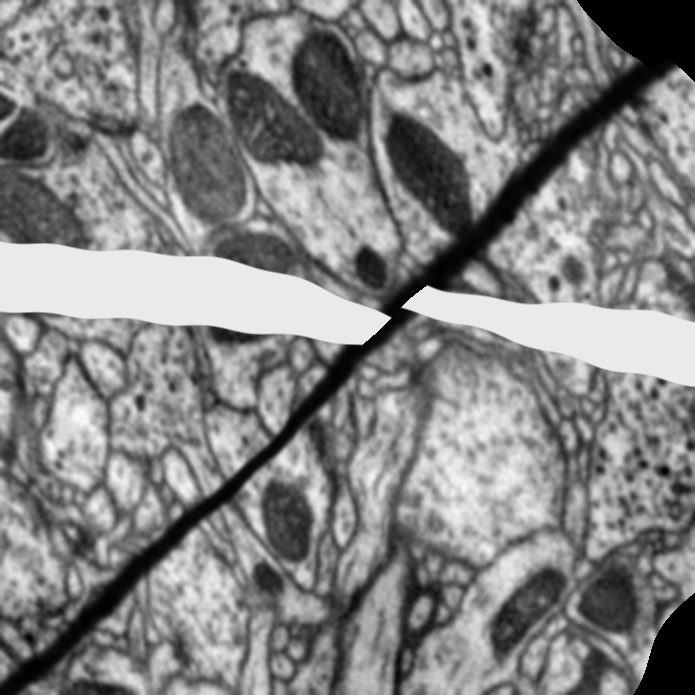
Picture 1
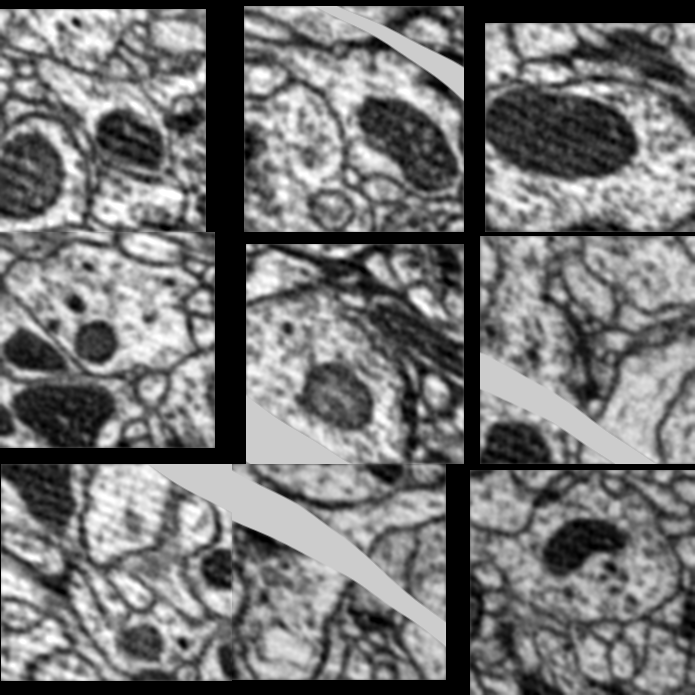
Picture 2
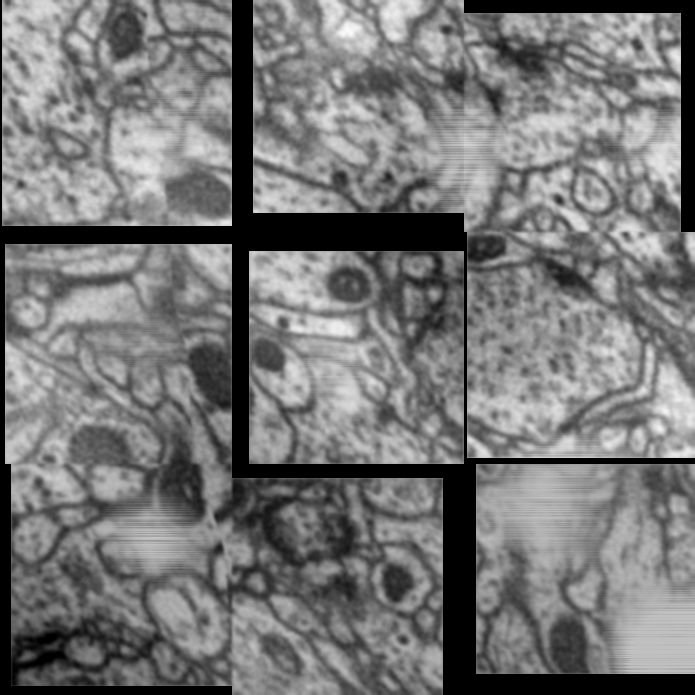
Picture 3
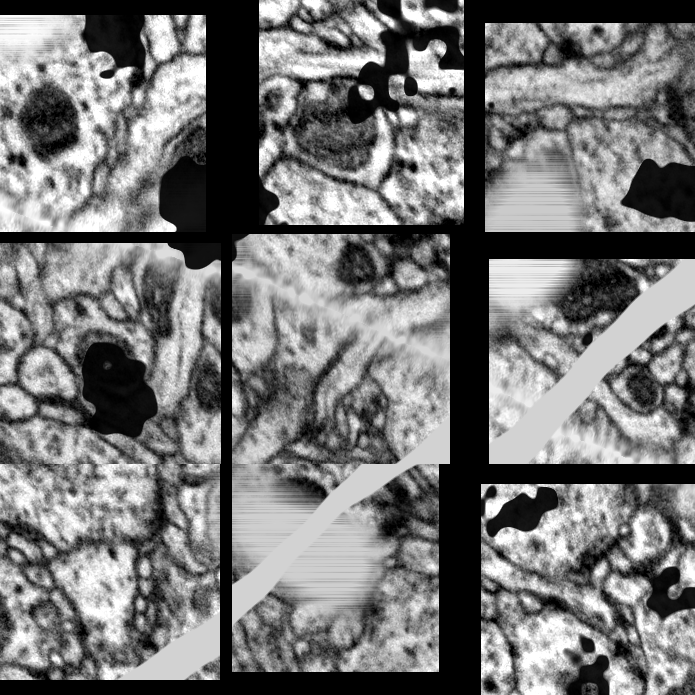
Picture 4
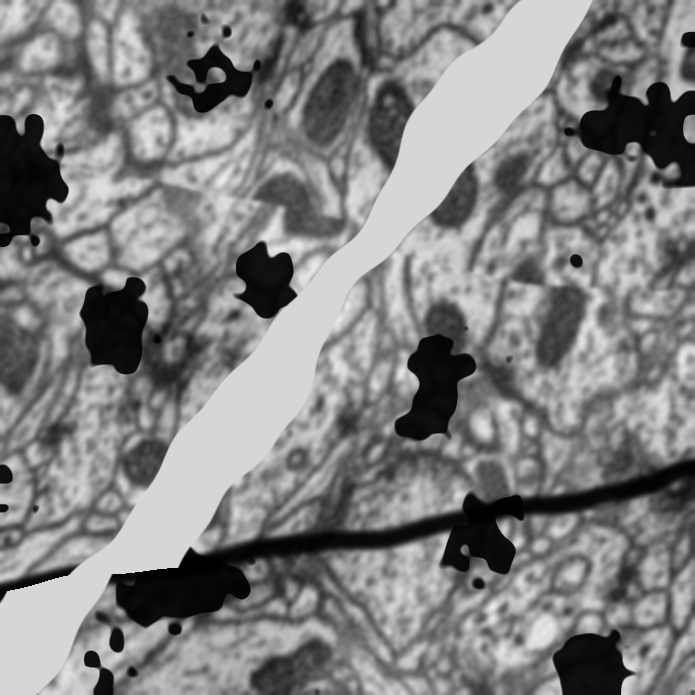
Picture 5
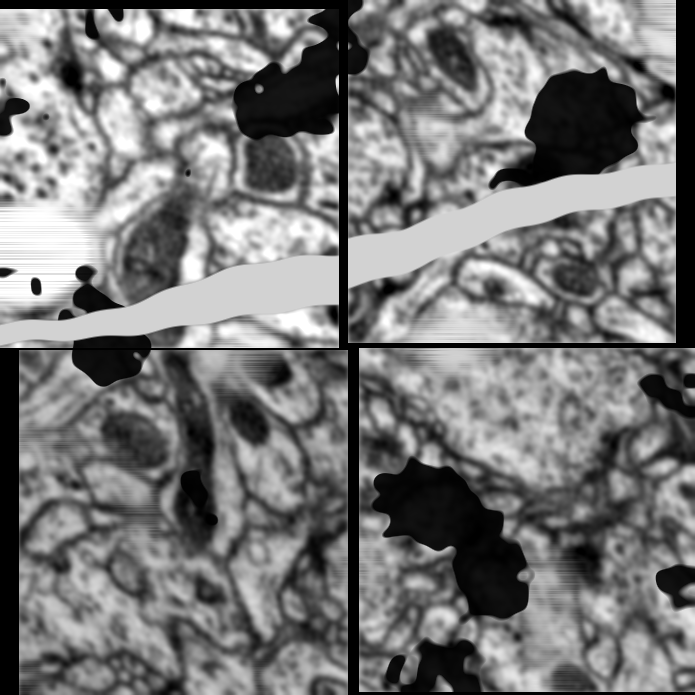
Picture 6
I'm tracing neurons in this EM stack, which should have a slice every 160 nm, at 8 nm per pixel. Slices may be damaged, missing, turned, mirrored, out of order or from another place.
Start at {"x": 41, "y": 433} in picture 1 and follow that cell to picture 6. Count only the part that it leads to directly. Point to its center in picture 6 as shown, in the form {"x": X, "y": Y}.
{"x": 223, "y": 686}

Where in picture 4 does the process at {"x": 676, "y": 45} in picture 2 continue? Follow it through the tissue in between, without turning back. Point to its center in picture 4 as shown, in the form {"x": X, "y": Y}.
{"x": 214, "y": 424}

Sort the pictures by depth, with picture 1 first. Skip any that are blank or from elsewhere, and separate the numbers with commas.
1, 5, 3, 6, 4, 2

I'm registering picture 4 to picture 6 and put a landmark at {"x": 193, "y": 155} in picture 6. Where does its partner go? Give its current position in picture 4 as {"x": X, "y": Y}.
{"x": 264, "y": 86}

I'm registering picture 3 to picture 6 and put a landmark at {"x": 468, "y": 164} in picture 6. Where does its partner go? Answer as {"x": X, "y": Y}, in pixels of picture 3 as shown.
{"x": 476, "y": 188}

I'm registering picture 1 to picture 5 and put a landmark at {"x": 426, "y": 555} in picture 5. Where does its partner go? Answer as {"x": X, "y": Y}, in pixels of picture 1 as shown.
{"x": 517, "y": 471}

